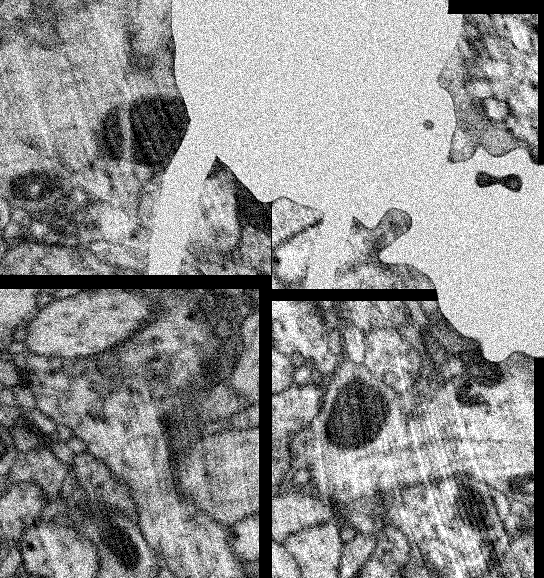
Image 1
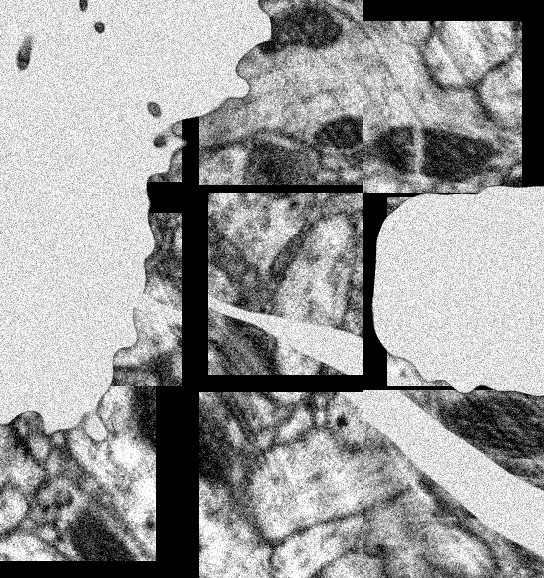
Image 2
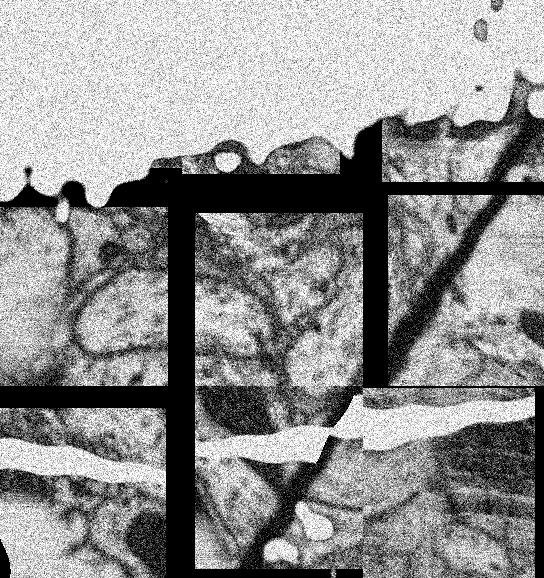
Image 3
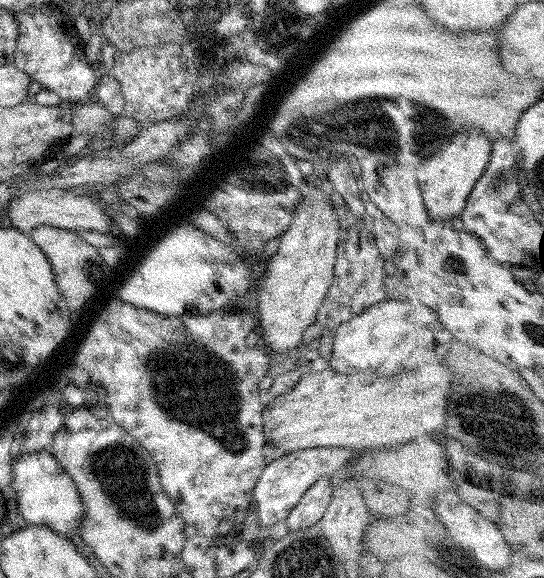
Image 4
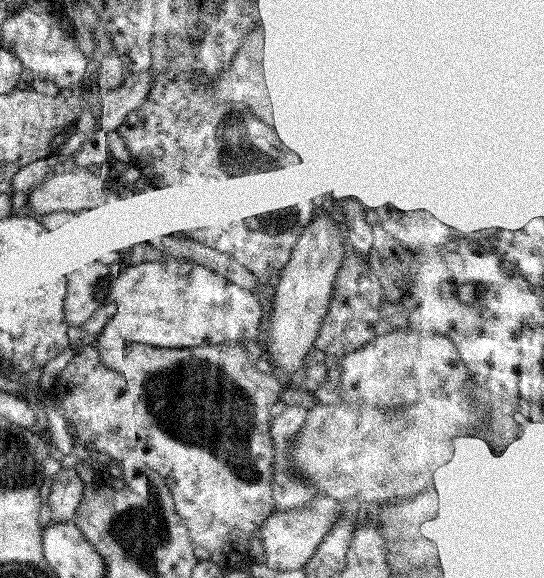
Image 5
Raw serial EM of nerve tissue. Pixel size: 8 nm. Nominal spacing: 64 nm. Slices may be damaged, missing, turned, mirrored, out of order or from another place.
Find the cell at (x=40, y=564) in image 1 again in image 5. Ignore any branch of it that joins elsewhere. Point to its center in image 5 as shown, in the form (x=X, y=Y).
(x=81, y=572)

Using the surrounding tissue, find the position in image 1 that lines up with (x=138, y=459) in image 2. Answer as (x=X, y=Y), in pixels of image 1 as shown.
(x=149, y=460)

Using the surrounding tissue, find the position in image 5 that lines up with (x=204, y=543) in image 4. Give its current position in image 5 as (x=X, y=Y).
(x=211, y=568)

